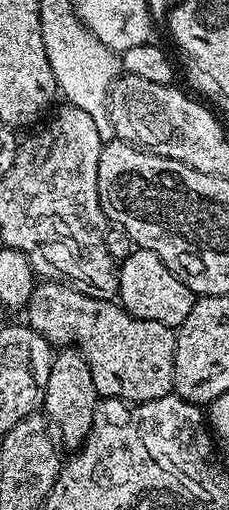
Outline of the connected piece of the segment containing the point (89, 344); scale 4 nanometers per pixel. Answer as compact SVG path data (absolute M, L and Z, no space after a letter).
M45 279L34 288L23 310L27 324L54 347L76 347L91 367L98 398L117 397L136 403L173 393L176 332L163 323L132 317L116 300L85 297L57 279Z

